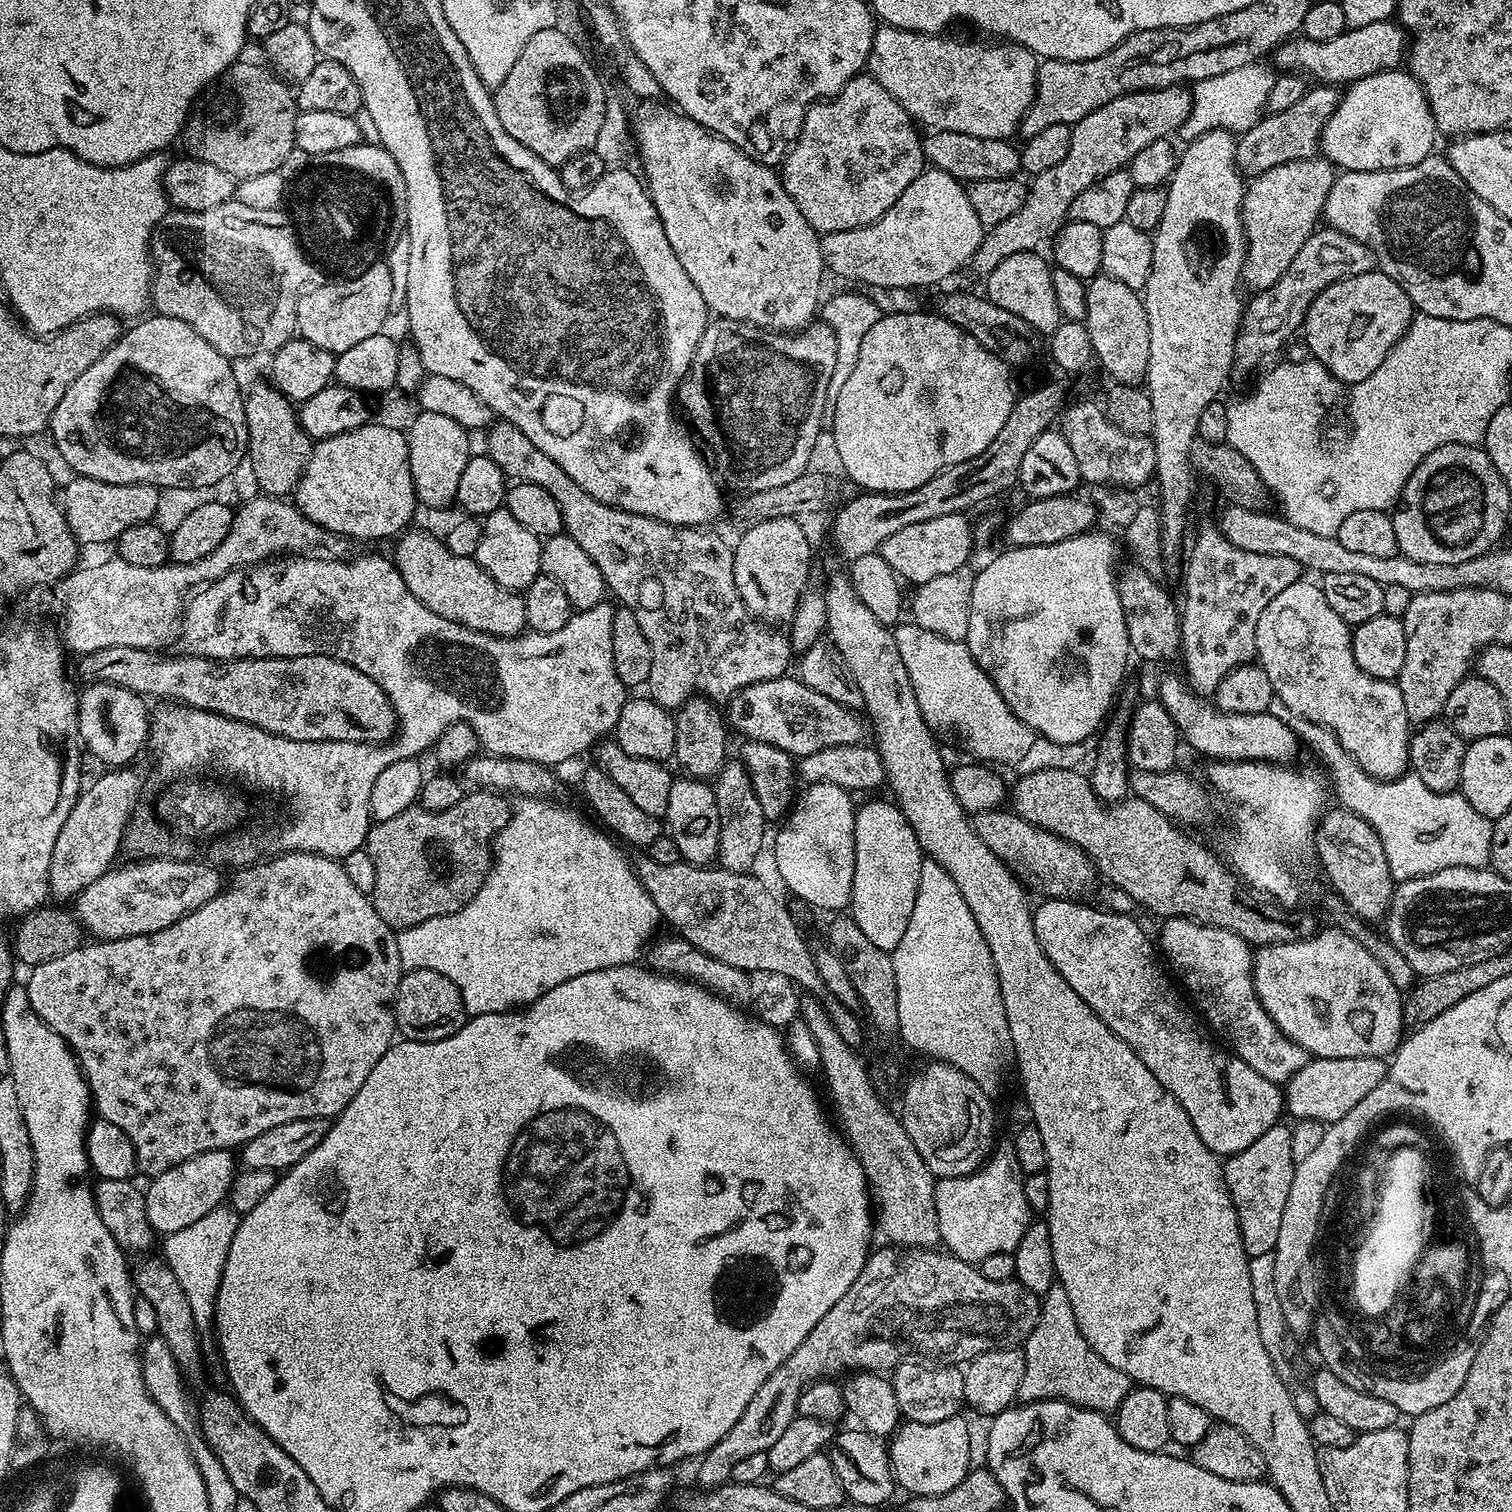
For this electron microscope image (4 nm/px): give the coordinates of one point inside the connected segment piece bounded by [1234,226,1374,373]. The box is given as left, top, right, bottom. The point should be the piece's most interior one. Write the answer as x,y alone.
1275,314

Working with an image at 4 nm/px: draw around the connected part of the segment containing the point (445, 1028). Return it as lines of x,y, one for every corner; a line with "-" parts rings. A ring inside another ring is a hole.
408,970
400,977
396,991
396,1001
392,1003
392,1013
396,1019
396,1031
403,1039
418,1042
438,1042
450,1038
462,1030
470,1018
462,994
450,978
438,974
438,970

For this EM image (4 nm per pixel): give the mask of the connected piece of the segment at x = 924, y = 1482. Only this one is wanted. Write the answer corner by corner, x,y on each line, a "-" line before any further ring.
957,1414
946,1418
946,1422
914,1422
901,1423
892,1433
886,1447
892,1477
901,1489
905,1488
912,1496
937,1496
946,1494
946,1490
954,1490
962,1478
973,1467
972,1436
968,1433
968,1424
963,1415

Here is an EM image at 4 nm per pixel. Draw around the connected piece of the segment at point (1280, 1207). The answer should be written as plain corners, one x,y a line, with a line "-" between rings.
1281,1122
1274,1125
1266,1130
1266,1134
1262,1134
1262,1138
1246,1146
1246,1150
1223,1161
1224,1181
1238,1214
1242,1246
1249,1258
1272,1252
1278,1242
1278,1229
1296,1169
1296,1160
1290,1154
1292,1128
1286,1124

